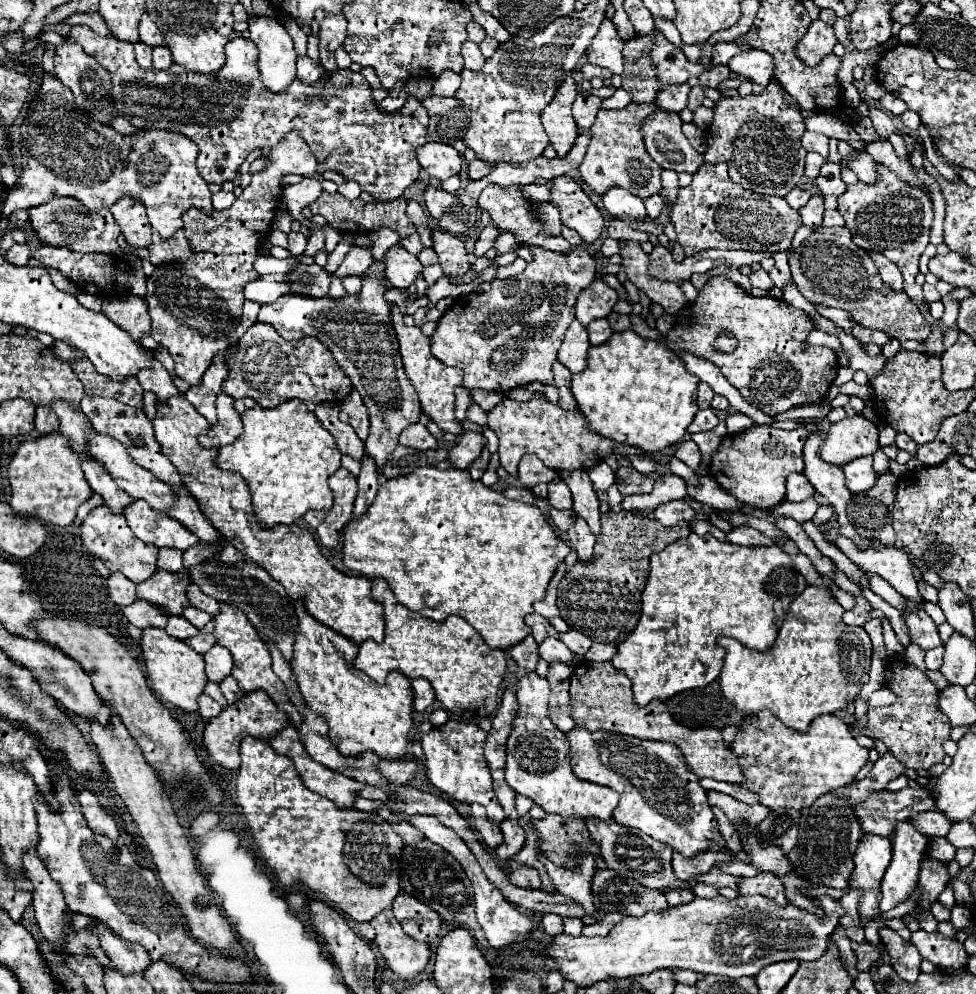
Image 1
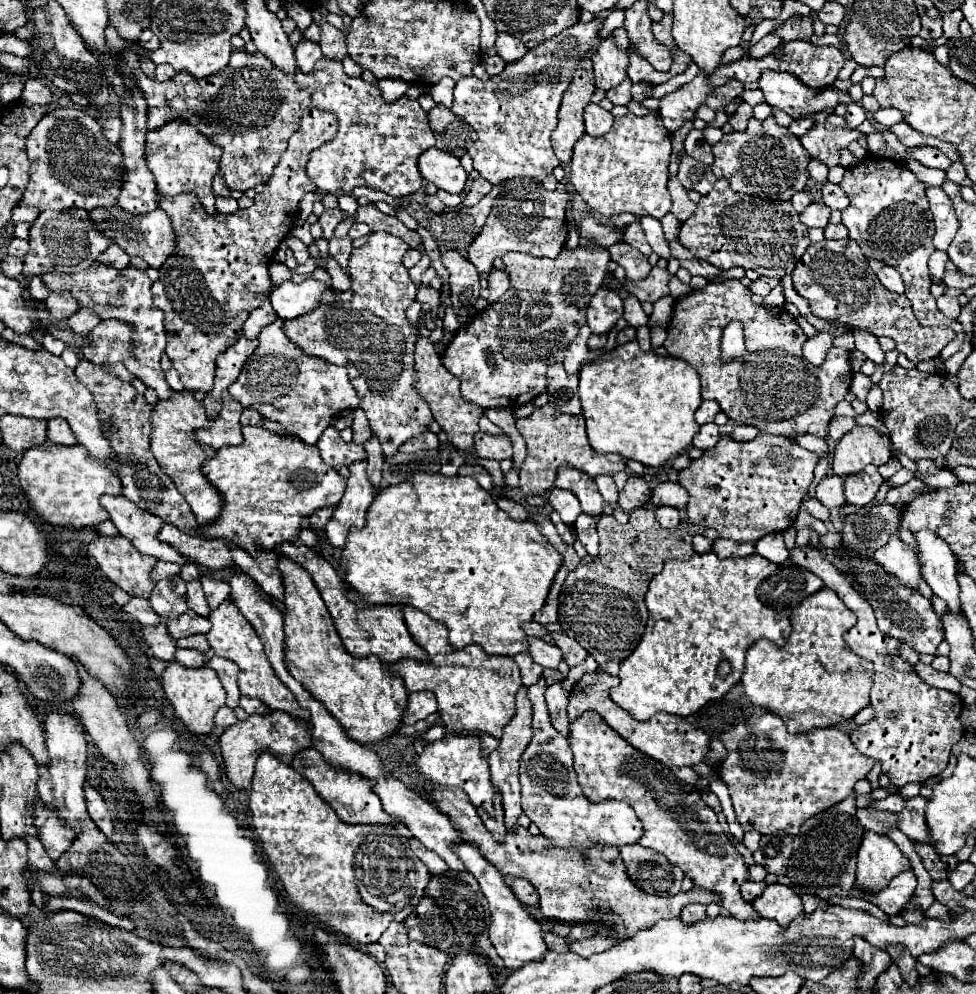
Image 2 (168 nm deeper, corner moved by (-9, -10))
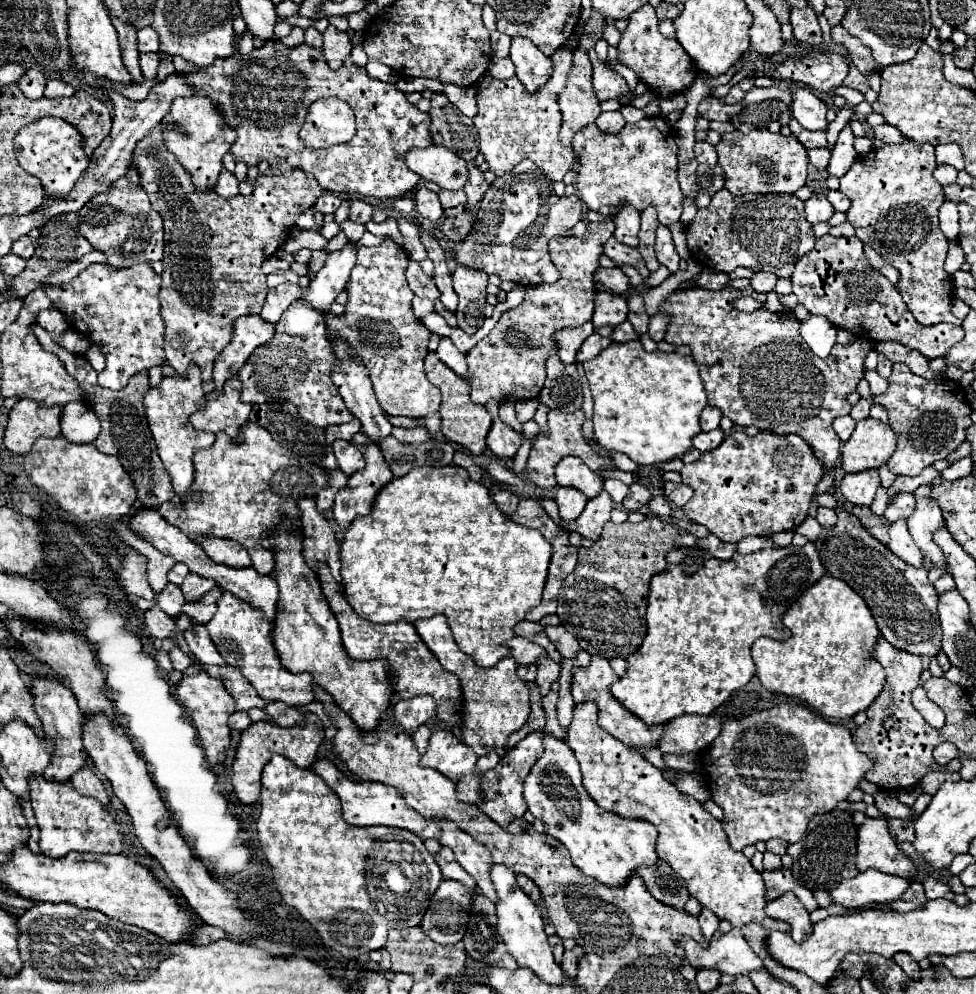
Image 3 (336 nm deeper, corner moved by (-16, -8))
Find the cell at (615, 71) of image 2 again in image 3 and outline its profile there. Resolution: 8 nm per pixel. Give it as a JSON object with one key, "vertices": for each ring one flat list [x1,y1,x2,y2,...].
{"vertices":[[593,48,588,50,588,54,590,54,593,65,592,86,594,86,596,98,600,102,612,100,612,98,620,100,622,96,630,94,630,88,628,88,626,80,622,76,618,76,606,62,598,62]]}

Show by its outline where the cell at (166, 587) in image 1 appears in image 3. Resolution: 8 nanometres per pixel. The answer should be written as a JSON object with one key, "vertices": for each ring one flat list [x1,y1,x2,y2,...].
{"vertices":[[168,584,160,594,158,594,158,606,172,618,178,618,180,614,180,608,184,604,184,596,182,596,182,590,174,584]]}

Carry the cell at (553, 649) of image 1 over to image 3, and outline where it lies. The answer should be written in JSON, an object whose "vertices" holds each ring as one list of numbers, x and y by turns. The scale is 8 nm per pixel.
{"vertices":[[518,636,510,638,504,646,510,648,510,656,516,660,516,664,534,664,540,656,546,656,546,652,540,646]]}

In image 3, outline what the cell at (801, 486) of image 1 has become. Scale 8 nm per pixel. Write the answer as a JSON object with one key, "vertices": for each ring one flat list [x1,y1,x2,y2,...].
{"vertices":[[818,508,818,516,816,516,816,520,820,522,820,526,822,526,822,528,830,528,830,526,834,526,834,524,836,524,836,514,834,514,834,510]]}

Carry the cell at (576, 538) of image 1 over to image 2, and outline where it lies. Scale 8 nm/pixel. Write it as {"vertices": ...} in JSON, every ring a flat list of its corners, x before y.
{"vertices":[[581,514,573,524,577,540,585,546,587,554,593,558,599,554,599,542,597,542,597,528,595,526,597,526,597,522,593,518,589,518,587,514]]}

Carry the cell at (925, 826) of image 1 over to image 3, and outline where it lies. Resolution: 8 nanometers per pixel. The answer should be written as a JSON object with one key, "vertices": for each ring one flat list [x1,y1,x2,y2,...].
{"vertices":[[876,792,876,794,874,794,874,804,876,804,876,808,880,810,880,814,886,816,886,818,890,816,890,818,912,820,912,816,910,816,912,810,910,810,908,806,900,804,896,796,888,796,888,794,884,794,884,792]]}

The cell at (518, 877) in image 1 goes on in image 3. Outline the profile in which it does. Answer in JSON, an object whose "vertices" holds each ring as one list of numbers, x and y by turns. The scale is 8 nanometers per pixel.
{"vertices":[[516,874,516,880,518,880,518,884,520,884,520,888,538,904,540,902,540,898,542,898,542,894,540,894,540,890,538,890,538,886,528,878,528,876,522,876,522,874]]}

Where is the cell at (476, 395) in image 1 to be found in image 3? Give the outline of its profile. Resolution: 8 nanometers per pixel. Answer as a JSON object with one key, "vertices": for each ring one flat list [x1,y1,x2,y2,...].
{"vertices":[[430,352,424,360,424,372,426,372,426,378,440,388,442,392,442,404,440,404,440,418,442,418,442,424,440,424,440,432,464,446,470,454,482,454,486,450,486,434,492,426,492,416,488,414,488,410,480,404,474,404,470,400,470,384,466,380,462,380,458,374,454,374,446,364,442,364,438,360,438,356,434,352]]}

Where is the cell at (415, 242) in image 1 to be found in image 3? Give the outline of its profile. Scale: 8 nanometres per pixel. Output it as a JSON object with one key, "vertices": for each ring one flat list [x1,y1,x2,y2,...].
{"vertices":[[410,260,408,262,408,268,406,268,406,280,408,280,408,286,410,290,420,296,420,298,430,298,430,300,438,300,440,298,440,292,434,284,432,284,432,278,426,276,420,268,418,262]]}

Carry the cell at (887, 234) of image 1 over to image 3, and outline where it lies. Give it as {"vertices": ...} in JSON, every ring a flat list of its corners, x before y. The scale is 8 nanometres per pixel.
{"vertices":[[884,144,882,148,874,148,868,154,862,154,854,160,850,170,840,178,840,192,852,200,850,210,846,212,848,222,856,228,856,236,872,246,888,264,892,264,900,272,898,290,902,300,906,302,912,316,924,324,932,326,938,322,958,324,960,320,950,312,950,304,954,300,954,282,952,276,944,270,944,260,948,252,948,240,938,226,938,208,944,202,942,186,934,180,932,172,936,170,934,146,918,146,912,148,902,144]]}

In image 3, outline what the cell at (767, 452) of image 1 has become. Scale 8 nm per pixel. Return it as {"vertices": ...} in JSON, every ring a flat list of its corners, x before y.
{"vertices":[[734,432,724,438,724,444,716,448,716,452,700,454,700,458,692,464,684,464,682,482,694,490,690,502,682,506,682,512,696,524,706,526,714,536,724,542,736,544,744,536,770,536,774,532,784,532,800,526,812,502,818,482,824,476,824,468,814,458,812,448,796,434,774,434,774,432,758,432,754,438,744,432]]}

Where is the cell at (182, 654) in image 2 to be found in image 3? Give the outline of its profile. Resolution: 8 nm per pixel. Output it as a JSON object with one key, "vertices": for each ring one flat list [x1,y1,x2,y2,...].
{"vertices":[[172,648,168,652,168,656,170,656,170,662,172,662,174,670,180,670,182,672,182,670,186,670,192,664,192,660,184,652,178,652,178,648]]}

